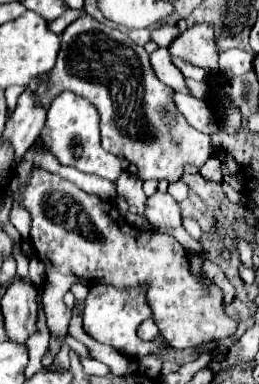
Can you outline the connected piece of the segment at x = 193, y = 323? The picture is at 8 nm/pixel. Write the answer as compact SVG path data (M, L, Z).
M33 169L29 173L27 183L19 187L19 197L21 205L31 213L31 245L47 267L41 303L51 331L49 353L53 359L61 349L61 341L65 339L71 321L71 309L63 303L63 295L73 283L135 287L149 281L147 301L153 309L155 325L175 349L235 335L237 323L223 313L223 291L213 283L209 285L209 291L201 287L187 269L185 249L173 237L163 233L143 233L127 221L125 227L121 227L121 215L111 201L107 201L105 209L103 199L81 191L73 183L45 169Z

